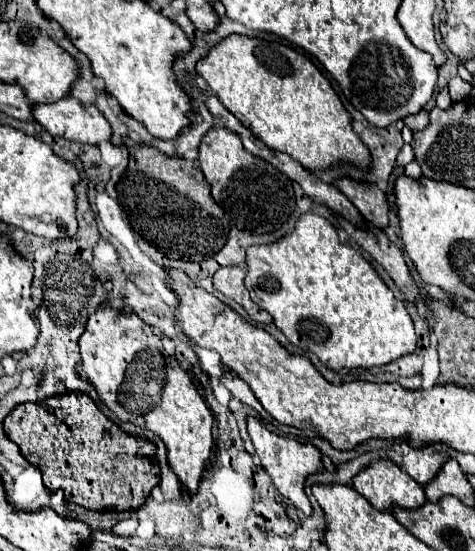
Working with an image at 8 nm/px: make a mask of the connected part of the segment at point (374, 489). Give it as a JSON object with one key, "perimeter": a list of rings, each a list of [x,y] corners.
{"perimeter":[[[379,460],[379,462],[367,466],[365,470],[361,470],[361,472],[353,478],[353,488],[355,488],[357,492],[361,492],[375,508],[387,510],[387,512],[391,512],[395,506],[413,510],[413,508],[421,508],[421,506],[427,502],[425,492],[423,492],[423,486],[417,484],[413,478],[409,478],[409,474],[403,472],[403,470],[401,470],[397,464],[393,464],[391,460]]]}

